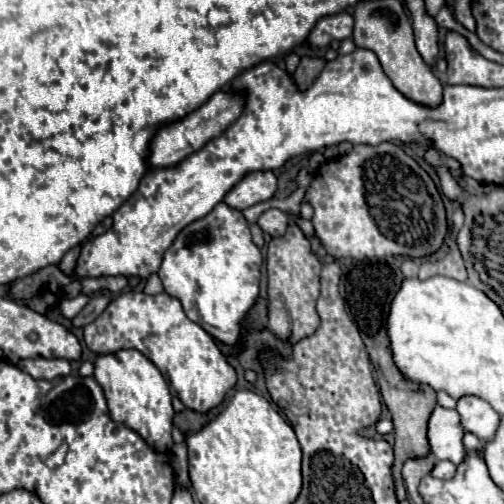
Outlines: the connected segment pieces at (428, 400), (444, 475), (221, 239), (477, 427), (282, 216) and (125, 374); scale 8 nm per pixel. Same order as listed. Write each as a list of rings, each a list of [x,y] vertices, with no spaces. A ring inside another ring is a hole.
[[[367,337],[365,339],[365,347],[369,351],[369,357],[375,365],[375,373],[377,373],[377,381],[381,387],[381,395],[383,401],[391,413],[393,419],[393,433],[395,433],[395,463],[393,463],[393,475],[401,473],[401,467],[407,459],[415,459],[415,457],[427,457],[429,455],[429,443],[427,443],[427,419],[431,415],[431,411],[437,405],[437,397],[435,391],[431,387],[425,385],[417,385],[413,381],[407,381],[401,371],[393,365],[391,361],[391,351],[389,351],[389,339],[387,337]]]
[[[439,461],[435,467],[433,467],[433,471],[431,471],[431,475],[433,477],[437,477],[437,479],[451,479],[453,475],[455,475],[455,463],[451,463],[451,461]]]
[[[219,203],[209,215],[189,223],[173,241],[159,267],[165,293],[179,299],[185,315],[225,345],[239,343],[243,319],[259,297],[261,251],[251,241],[249,223],[237,209]]]
[[[461,397],[457,401],[457,413],[461,415],[461,425],[465,431],[477,435],[481,441],[495,439],[501,415],[479,397]]]
[[[267,209],[261,217],[259,217],[259,227],[269,233],[271,237],[279,237],[279,235],[285,235],[285,229],[287,229],[287,223],[289,223],[289,217],[287,213],[283,213],[281,209]]]
[[[117,351],[113,355],[101,355],[95,357],[95,375],[97,383],[103,387],[103,393],[107,397],[109,415],[115,419],[115,423],[123,423],[125,427],[131,427],[139,437],[145,439],[145,443],[159,453],[171,451],[173,439],[173,407],[171,407],[171,393],[161,377],[159,369],[139,351]]]

